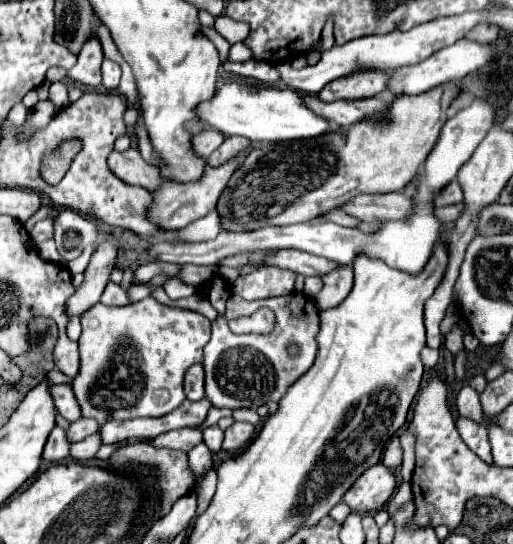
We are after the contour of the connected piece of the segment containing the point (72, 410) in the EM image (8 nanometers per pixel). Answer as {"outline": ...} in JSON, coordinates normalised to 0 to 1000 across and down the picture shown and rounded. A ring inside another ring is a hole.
{"outline":[[[107,706],[99,710],[99,728],[107,735],[107,746],[115,754],[115,761],[131,772],[131,776],[146,776],[158,768],[158,750],[154,739],[138,717],[135,706]]]}

